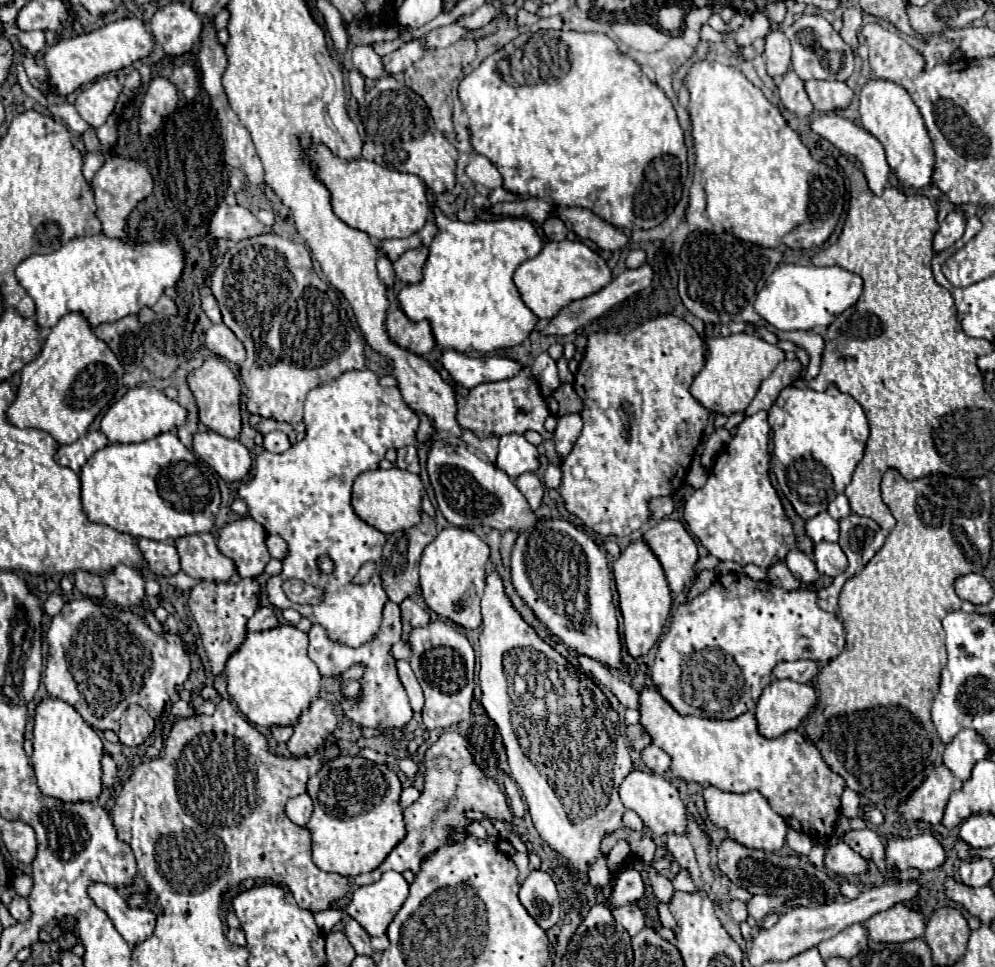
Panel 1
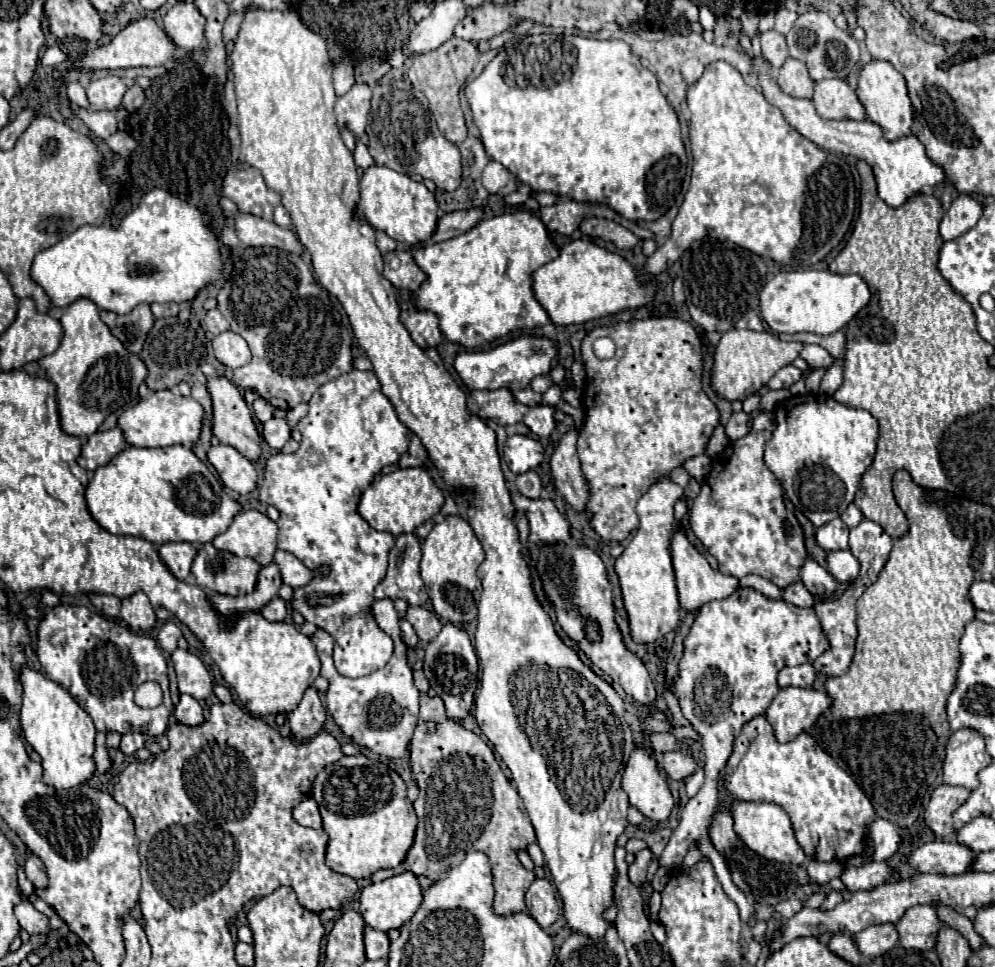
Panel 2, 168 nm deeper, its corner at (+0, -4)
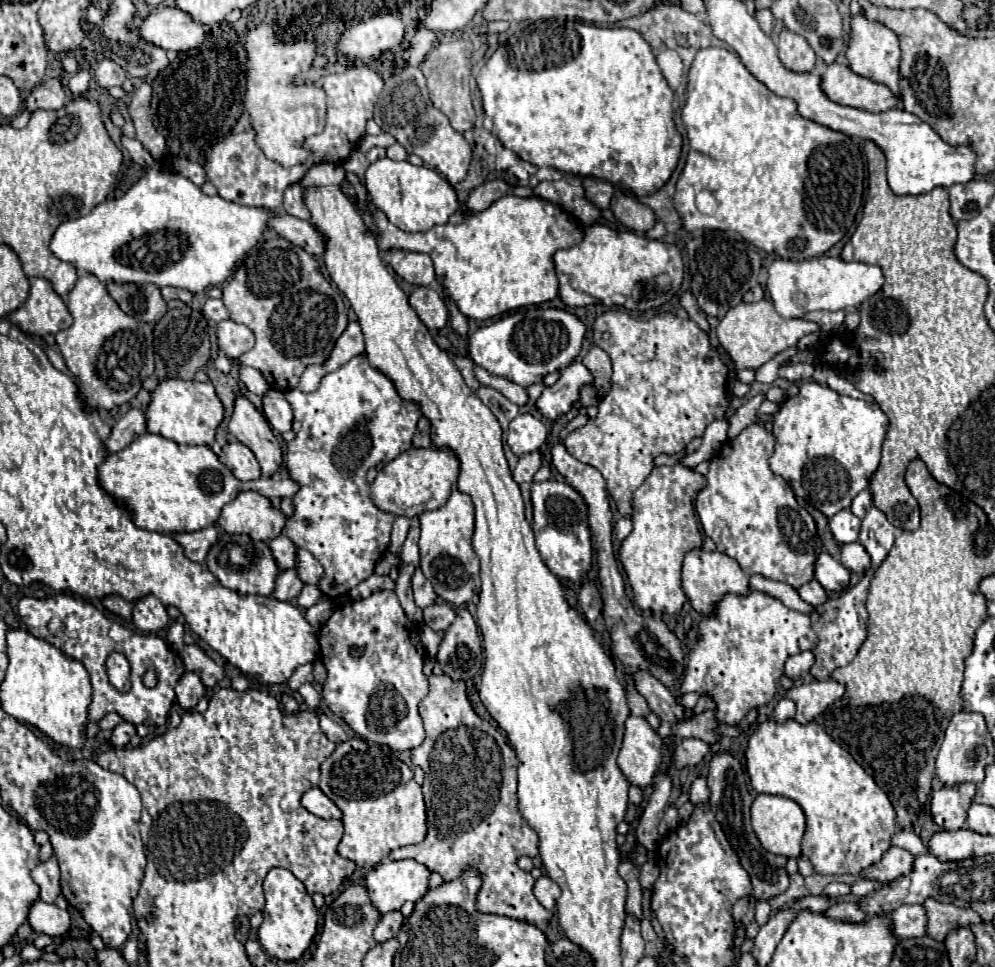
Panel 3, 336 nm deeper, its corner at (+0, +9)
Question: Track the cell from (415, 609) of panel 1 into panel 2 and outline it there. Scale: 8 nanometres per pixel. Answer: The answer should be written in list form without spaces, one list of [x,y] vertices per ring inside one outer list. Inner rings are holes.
[[[408,607],[406,621],[414,627],[416,635],[424,643],[432,641],[438,635],[438,631],[442,629],[442,621],[436,617],[436,613],[428,611],[426,607]]]

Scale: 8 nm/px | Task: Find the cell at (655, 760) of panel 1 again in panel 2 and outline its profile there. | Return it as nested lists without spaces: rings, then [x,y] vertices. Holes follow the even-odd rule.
[[[682,751],[662,753],[662,755],[660,755],[660,765],[662,765],[664,771],[668,773],[668,777],[670,777],[670,779],[676,779],[676,781],[692,775],[694,769],[696,769],[694,759],[688,757],[686,753],[682,753]]]

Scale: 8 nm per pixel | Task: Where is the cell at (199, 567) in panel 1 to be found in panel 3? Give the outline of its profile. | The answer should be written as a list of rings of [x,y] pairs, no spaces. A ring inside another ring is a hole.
[[[220,534],[218,542],[206,556],[208,570],[220,580],[222,586],[236,590],[240,594],[258,594],[258,596],[272,596],[276,588],[276,578],[280,576],[280,568],[272,556],[268,542],[254,542],[248,534],[238,534],[234,542],[234,534]]]

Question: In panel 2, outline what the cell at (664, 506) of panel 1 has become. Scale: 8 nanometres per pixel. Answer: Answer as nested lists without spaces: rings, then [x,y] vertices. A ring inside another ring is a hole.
[[[668,477],[650,487],[646,495],[640,497],[636,513],[640,527],[624,553],[616,559],[616,573],[622,587],[624,607],[628,613],[630,635],[634,643],[654,643],[680,623],[680,605],[674,585],[674,569],[670,561],[670,533],[674,527],[674,503],[682,497],[682,487]]]

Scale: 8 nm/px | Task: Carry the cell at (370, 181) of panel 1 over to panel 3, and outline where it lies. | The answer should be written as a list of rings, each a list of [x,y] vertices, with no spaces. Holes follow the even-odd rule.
[[[390,158],[370,164],[366,170],[366,188],[388,220],[404,232],[424,232],[436,224],[446,224],[448,218],[460,208],[456,190],[448,180],[426,166],[412,166],[410,162],[394,162]]]

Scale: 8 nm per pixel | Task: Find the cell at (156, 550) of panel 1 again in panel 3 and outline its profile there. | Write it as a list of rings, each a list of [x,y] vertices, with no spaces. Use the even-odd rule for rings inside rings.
[[[208,526],[204,530],[198,530],[198,532],[182,532],[182,534],[176,534],[174,538],[184,546],[186,550],[186,556],[194,562],[204,562],[206,560],[206,554],[210,550],[212,544],[218,542],[218,536],[220,536],[220,526]]]

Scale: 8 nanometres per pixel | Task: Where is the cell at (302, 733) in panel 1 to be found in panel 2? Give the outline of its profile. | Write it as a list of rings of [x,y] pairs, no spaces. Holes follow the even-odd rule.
[[[314,687],[306,689],[300,705],[288,715],[292,737],[300,743],[318,735],[326,723],[326,709]]]

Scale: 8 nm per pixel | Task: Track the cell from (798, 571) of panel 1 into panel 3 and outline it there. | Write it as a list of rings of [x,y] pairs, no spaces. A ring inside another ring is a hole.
[[[828,552],[820,554],[820,558],[816,560],[816,570],[814,570],[814,578],[828,590],[828,592],[842,592],[848,582],[850,582],[850,570],[834,560]]]

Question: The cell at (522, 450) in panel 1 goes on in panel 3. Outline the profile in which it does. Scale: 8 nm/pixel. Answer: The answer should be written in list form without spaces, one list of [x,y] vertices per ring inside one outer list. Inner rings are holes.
[[[518,414],[510,422],[508,446],[516,456],[528,454],[538,450],[546,442],[546,436],[548,436],[548,430],[538,418],[534,418],[532,414]]]

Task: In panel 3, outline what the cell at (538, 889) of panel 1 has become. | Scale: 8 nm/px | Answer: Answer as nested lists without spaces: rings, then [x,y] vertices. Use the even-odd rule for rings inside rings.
[[[542,876],[542,878],[536,880],[534,894],[536,894],[538,902],[540,902],[544,908],[552,910],[554,904],[556,904],[556,900],[558,900],[558,896],[560,896],[560,888],[558,888],[556,882],[552,882],[548,876]]]

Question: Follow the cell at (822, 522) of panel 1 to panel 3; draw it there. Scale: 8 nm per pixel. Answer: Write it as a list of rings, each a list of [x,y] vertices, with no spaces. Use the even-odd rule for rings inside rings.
[[[840,510],[830,518],[830,530],[840,544],[856,542],[860,532],[860,518],[856,518],[850,510]]]

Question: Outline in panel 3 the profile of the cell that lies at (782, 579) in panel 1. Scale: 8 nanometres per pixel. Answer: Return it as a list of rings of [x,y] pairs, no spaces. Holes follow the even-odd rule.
[[[816,580],[804,584],[804,586],[798,590],[798,594],[800,594],[802,600],[806,600],[806,602],[812,604],[812,606],[820,606],[820,602],[826,602],[826,600],[828,600],[826,590],[824,590],[824,588],[820,586],[820,582],[816,582]]]

